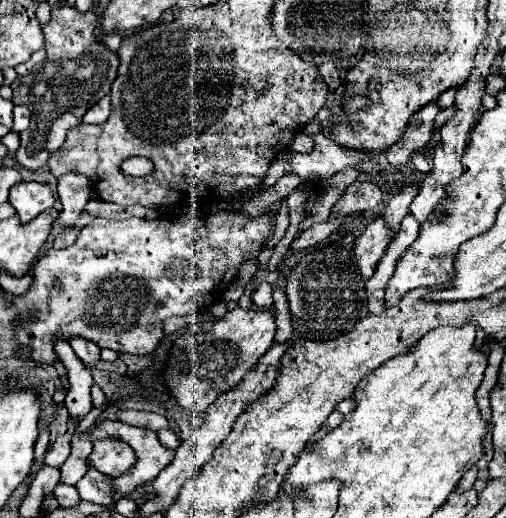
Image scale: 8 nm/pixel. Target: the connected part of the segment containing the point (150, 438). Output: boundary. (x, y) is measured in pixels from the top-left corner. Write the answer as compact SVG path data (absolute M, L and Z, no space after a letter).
M99 421L95 427L91 427L91 437L95 439L109 439L109 437L117 437L121 441L125 441L127 445L131 445L135 451L137 451L137 463L135 467L131 467L131 471L123 473L121 477L115 477L111 487L113 487L113 493L121 493L123 497L127 497L129 493L133 493L139 485L147 483L147 481L153 481L171 461L173 461L173 455L175 451L163 447L157 439L157 433L153 433L151 429L141 429L141 427L131 427L131 425L125 425L121 421Z

